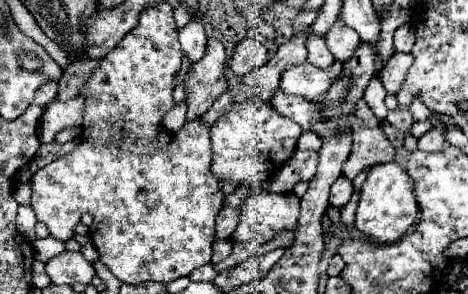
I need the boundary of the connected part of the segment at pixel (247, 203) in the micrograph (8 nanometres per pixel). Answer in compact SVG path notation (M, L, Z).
M265 101L235 103L231 111L221 115L211 127L211 171L222 181L222 192L225 183L224 204L239 209L239 223L231 235L233 241L247 241L259 247L279 231L297 229L301 199L293 193L269 193L266 188L274 172L295 153L301 131L303 129L295 121L277 115Z

